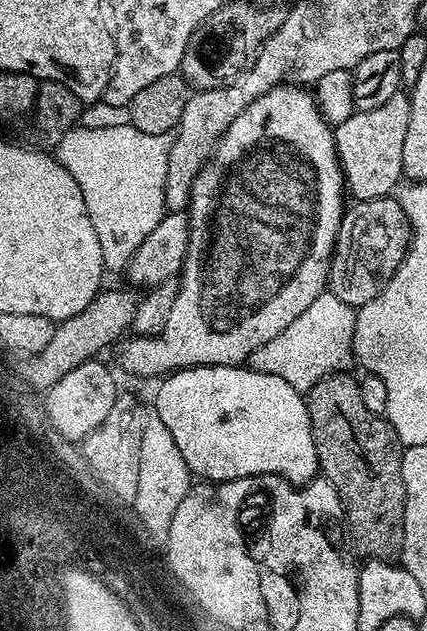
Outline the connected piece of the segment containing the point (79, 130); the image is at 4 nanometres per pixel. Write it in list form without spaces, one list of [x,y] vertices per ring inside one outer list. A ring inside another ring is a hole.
[[[80,123],[74,129],[70,129],[57,143],[57,149],[59,149],[57,160],[63,164],[65,171],[69,171],[69,175],[73,175],[73,179],[77,179],[77,187],[81,187],[81,195],[85,199],[87,214],[93,223],[93,231],[97,231],[97,243],[101,243],[103,267],[107,271],[111,271],[111,269],[119,269],[119,271],[126,270],[132,255],[137,251],[137,247],[141,247],[141,243],[145,243],[145,235],[149,235],[149,231],[153,231],[163,221],[165,216],[165,171],[169,167],[171,137],[168,135],[145,135],[145,131],[137,131],[129,123],[122,124],[86,125],[86,123]]]

